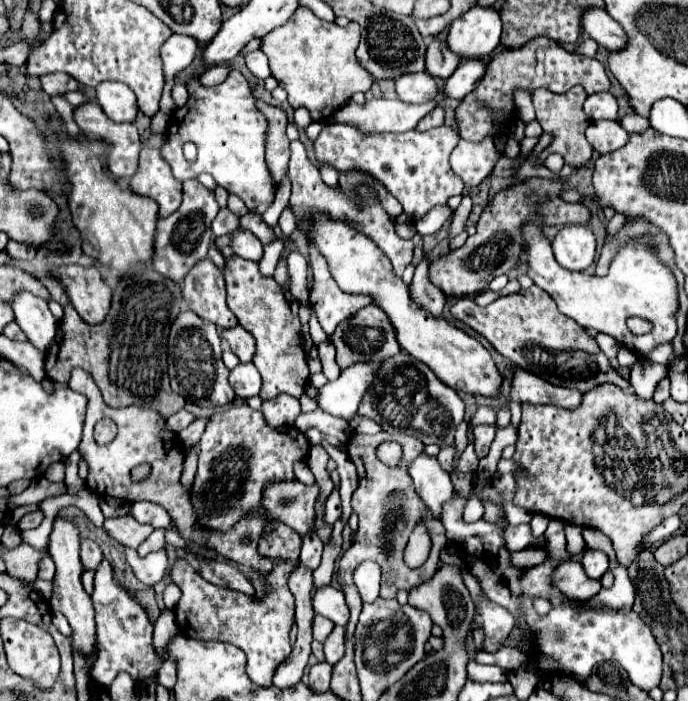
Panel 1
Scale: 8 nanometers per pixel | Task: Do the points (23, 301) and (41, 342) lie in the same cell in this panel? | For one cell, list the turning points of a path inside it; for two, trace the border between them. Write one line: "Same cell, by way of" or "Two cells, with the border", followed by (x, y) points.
Same cell, by way of (38, 322)

